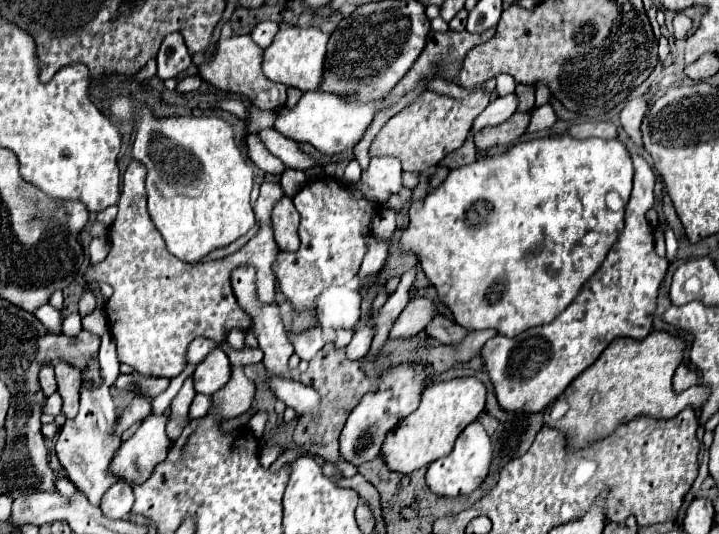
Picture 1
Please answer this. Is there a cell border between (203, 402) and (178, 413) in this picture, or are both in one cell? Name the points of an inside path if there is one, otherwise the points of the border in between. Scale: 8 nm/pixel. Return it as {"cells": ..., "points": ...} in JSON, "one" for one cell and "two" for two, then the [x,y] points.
{"cells":"two","points":[[190,418],[190,406],[193,402],[193,399],[195,398],[196,393]]}

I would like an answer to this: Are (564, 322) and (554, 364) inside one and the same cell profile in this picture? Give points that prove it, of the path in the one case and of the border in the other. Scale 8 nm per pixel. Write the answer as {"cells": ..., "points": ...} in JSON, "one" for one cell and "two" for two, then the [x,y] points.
{"cells":"one","points":[[558,343]]}

